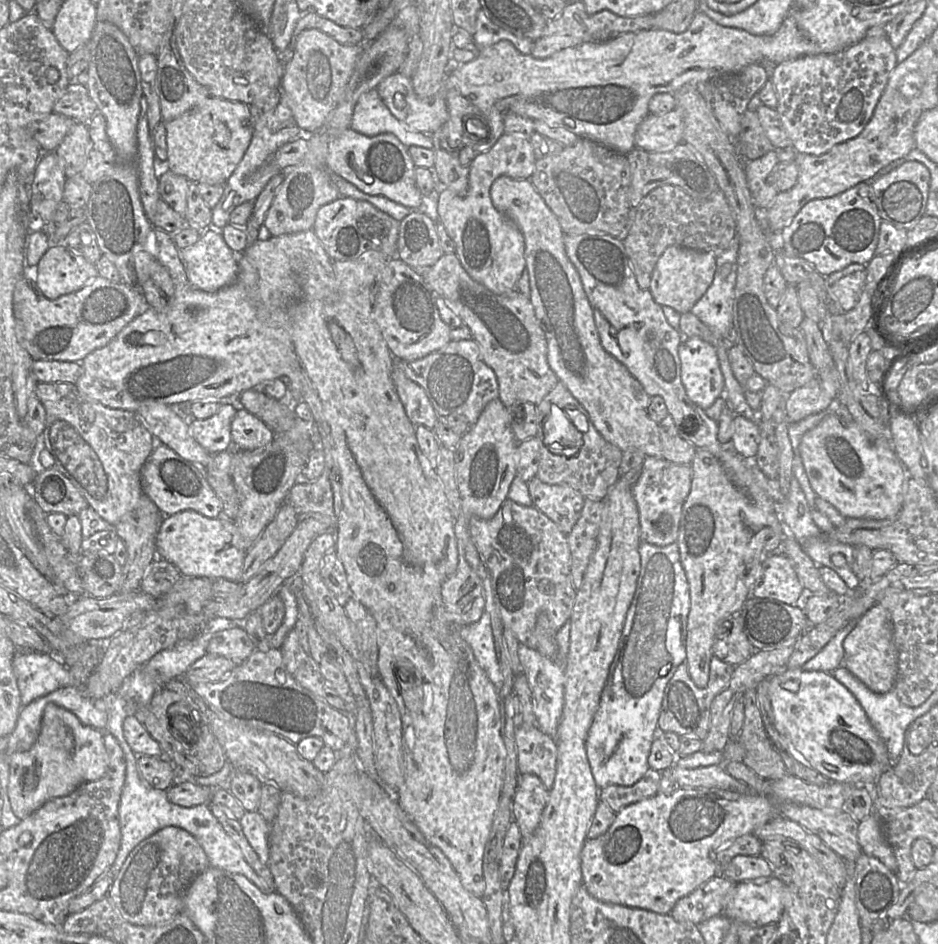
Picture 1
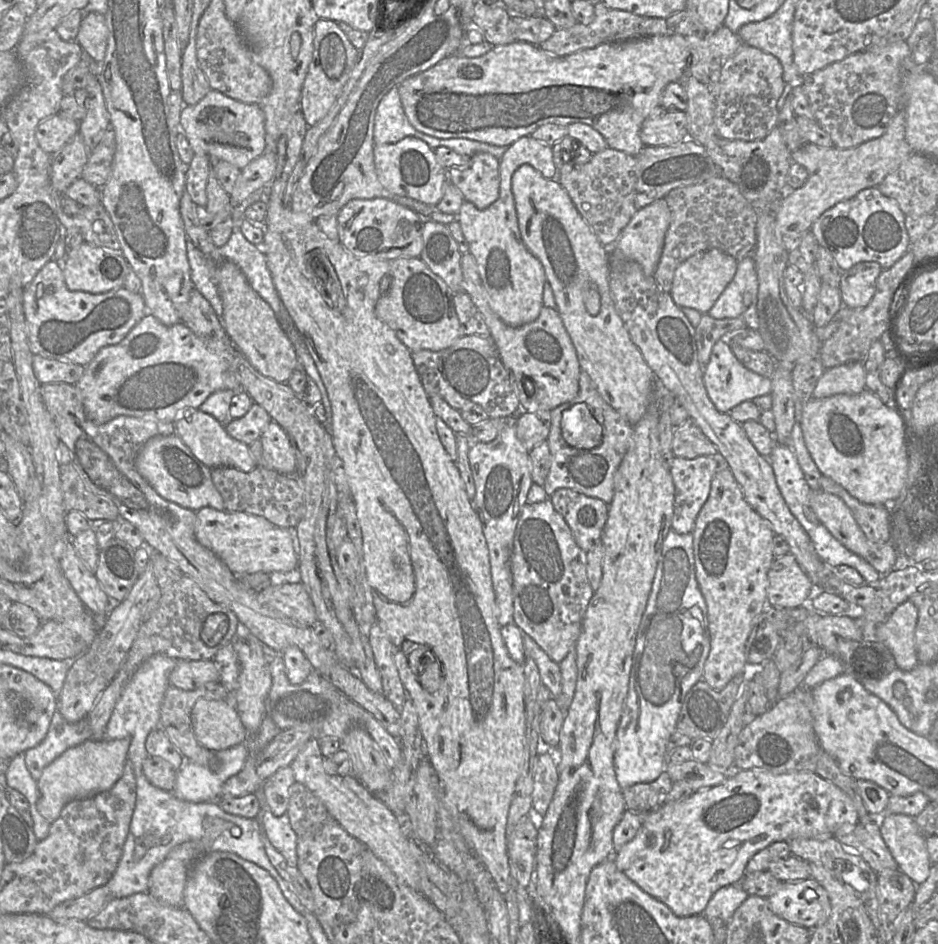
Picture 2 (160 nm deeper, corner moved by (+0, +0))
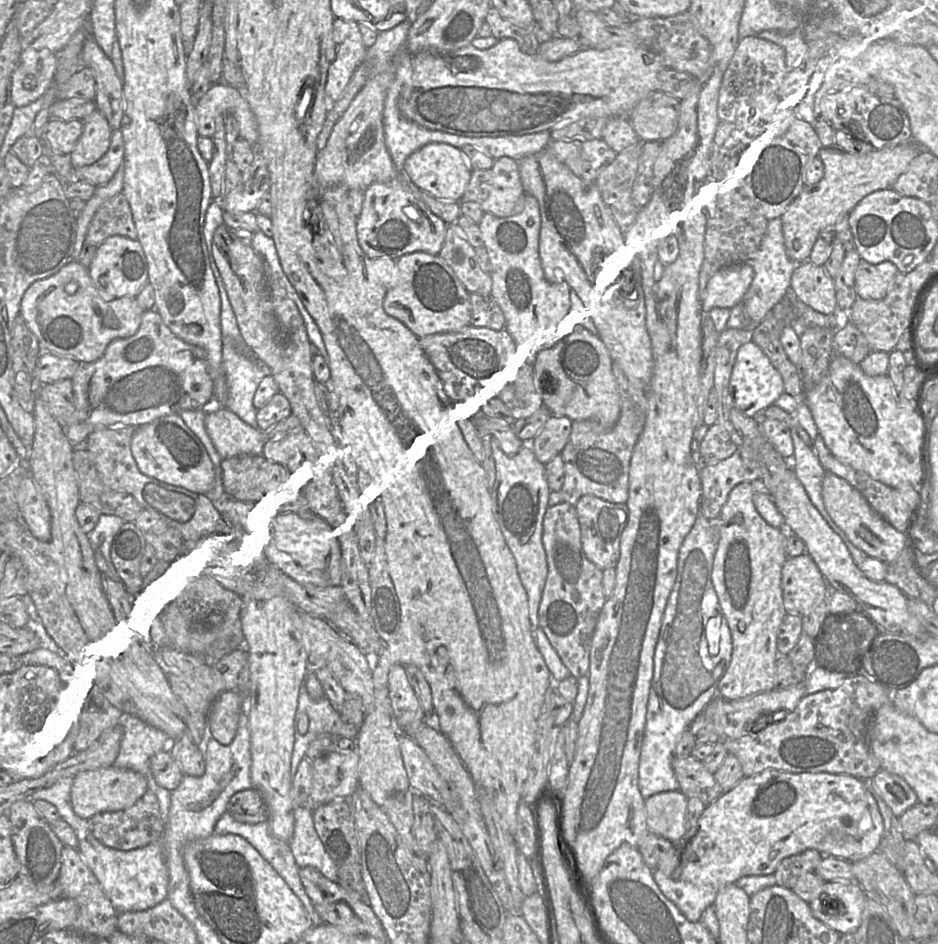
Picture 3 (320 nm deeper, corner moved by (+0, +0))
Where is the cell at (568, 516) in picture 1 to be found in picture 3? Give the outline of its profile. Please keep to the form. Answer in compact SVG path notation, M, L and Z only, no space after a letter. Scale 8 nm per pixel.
M593 495L582 496L575 505L579 520L581 545L586 557L599 569L615 567L620 555L620 540L628 521L626 503L613 503Z

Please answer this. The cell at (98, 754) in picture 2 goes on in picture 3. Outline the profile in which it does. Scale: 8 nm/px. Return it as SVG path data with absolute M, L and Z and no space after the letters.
M109 765L80 771L74 775L69 795L74 812L82 818L89 819L97 813L127 809L134 805L147 790L142 775Z

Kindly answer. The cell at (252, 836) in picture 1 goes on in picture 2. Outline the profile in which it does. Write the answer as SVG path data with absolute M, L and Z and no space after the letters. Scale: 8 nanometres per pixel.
M263 807L257 820L271 845L283 855L289 865L296 866L298 834L292 828L288 816L276 816L267 807Z

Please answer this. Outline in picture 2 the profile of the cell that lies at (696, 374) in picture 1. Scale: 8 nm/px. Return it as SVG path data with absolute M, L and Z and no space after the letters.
M722 340L713 346L710 359L703 367L703 382L709 399L721 413L729 413L735 406L744 401L769 395L772 390L770 378L745 368L733 354L731 346Z

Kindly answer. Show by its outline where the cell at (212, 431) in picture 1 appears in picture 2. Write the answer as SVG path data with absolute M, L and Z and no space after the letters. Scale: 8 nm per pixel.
M254 403L243 417L226 424L225 430L232 438L250 445L260 438L271 421L268 412Z

